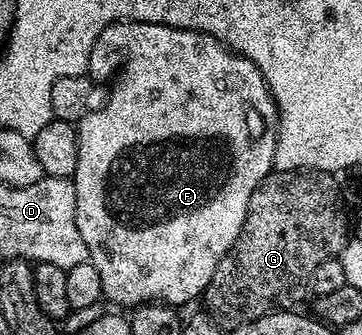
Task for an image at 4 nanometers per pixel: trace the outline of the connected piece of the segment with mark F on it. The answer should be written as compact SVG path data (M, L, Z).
M119 21L108 25L100 37L96 37L94 48L90 54L89 74L110 75L113 71L122 72L110 91L110 100L102 108L91 109L78 120L78 156L76 157L76 173L72 177L76 189L76 229L84 237L84 245L88 245L89 262L96 265L102 282L102 294L111 299L118 307L135 309L146 303L179 305L203 294L206 286L212 281L212 273L216 273L216 265L232 249L236 237L242 232L242 226L248 213L248 201L252 201L252 193L275 170L274 154L278 144L278 107L270 93L270 86L264 81L260 69L250 59L231 51L225 43L205 35L202 31L189 31L179 27L169 27L163 23L135 23Z

